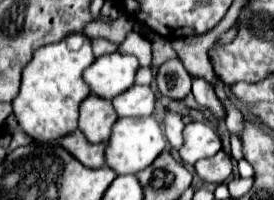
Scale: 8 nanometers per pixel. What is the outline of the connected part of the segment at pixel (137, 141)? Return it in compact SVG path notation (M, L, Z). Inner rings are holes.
M154 116L144 118L118 118L112 128L112 138L108 140L108 166L116 170L116 174L136 174L150 166L164 150L166 138L162 134L162 122Z

